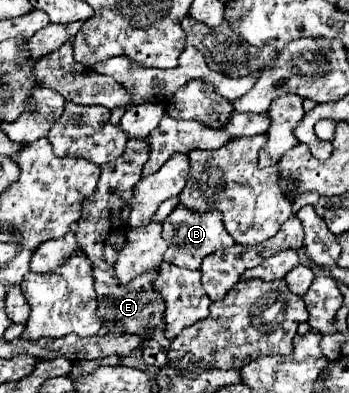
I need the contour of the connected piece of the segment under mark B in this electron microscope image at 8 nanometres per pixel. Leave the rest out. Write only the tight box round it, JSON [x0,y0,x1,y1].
[162,204,234,270]

